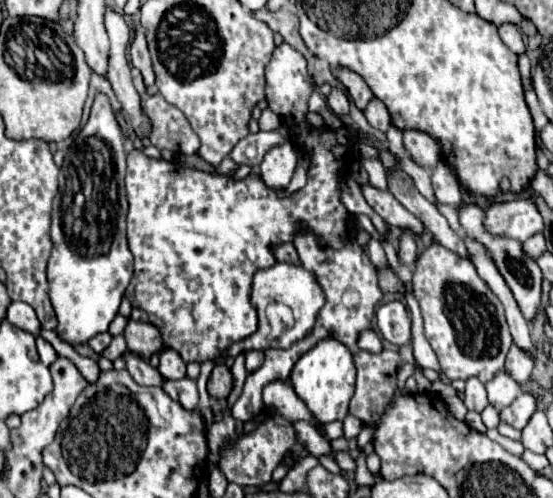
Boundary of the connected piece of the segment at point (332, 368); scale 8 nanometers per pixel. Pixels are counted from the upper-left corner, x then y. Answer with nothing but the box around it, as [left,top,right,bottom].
[289,338,355,424]

